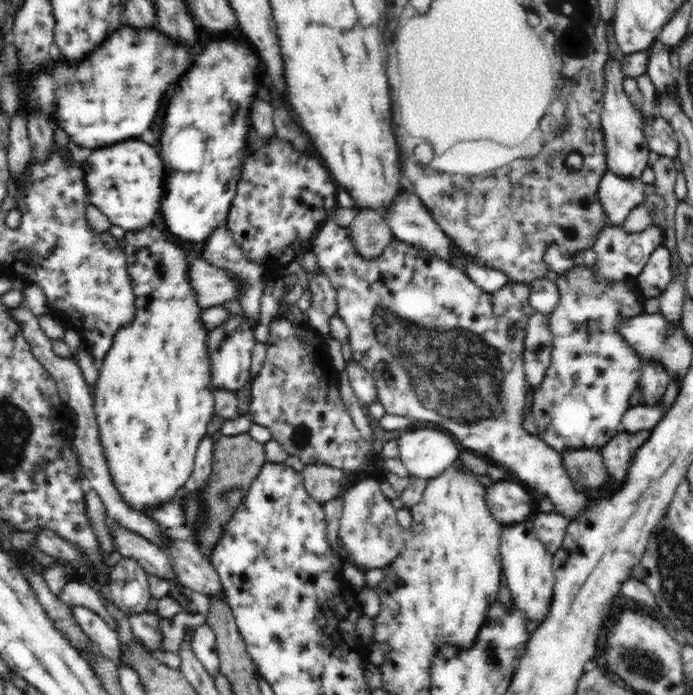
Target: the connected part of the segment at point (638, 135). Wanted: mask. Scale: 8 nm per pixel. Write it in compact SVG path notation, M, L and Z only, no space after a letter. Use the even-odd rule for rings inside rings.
M609 56L603 71L605 72L605 89L603 107L600 112L600 125L602 125L602 134L605 139L608 168L616 176L640 179L642 172L648 168L648 156L651 151L643 131L641 111L636 109L623 89L625 74L620 59L616 56Z

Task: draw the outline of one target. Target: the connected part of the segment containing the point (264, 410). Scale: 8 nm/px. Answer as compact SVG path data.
M276 316L269 324L266 340L267 356L258 377L251 382L250 416L253 423L270 429L272 438L279 442L290 456L298 456L304 466L308 464L327 464L342 468L344 472L360 470L368 454L372 454L369 444L356 429L348 408L342 402L339 389L339 372L329 358L326 338L314 328L295 324L285 316Z

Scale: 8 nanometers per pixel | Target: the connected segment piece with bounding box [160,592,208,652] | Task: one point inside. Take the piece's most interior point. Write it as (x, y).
(173, 630)

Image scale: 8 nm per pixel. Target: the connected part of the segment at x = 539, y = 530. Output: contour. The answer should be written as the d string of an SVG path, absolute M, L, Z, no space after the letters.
M555 509L549 513L536 511L531 519L538 540L545 544L548 552L556 554L562 546L569 520Z

